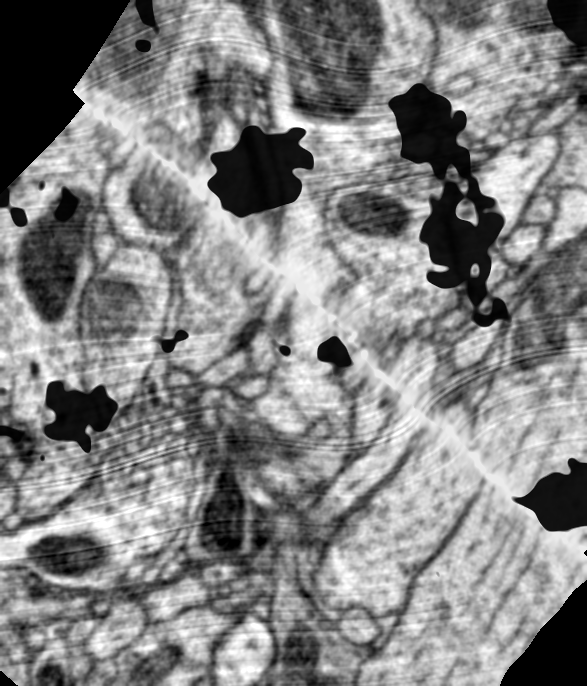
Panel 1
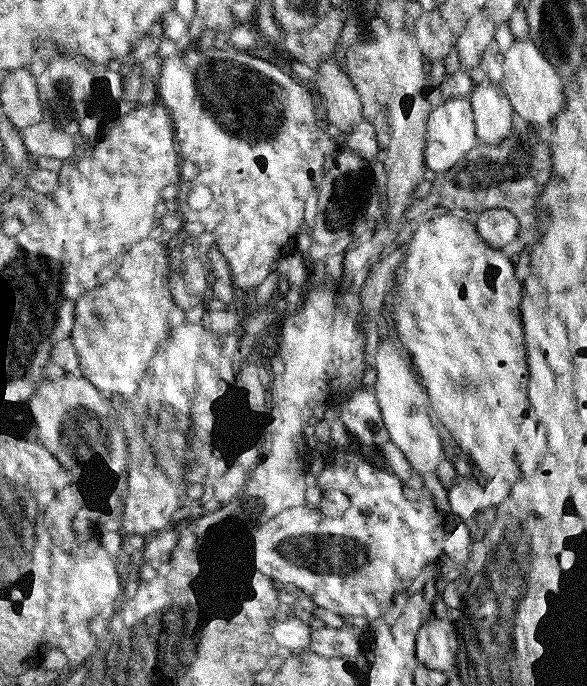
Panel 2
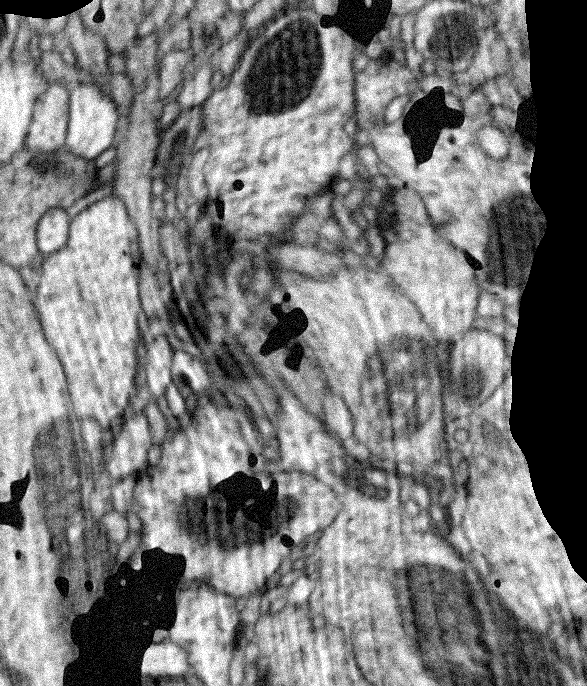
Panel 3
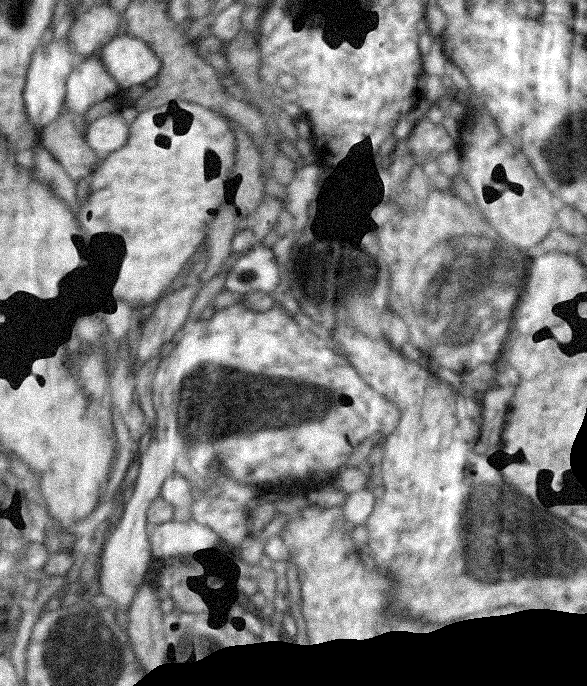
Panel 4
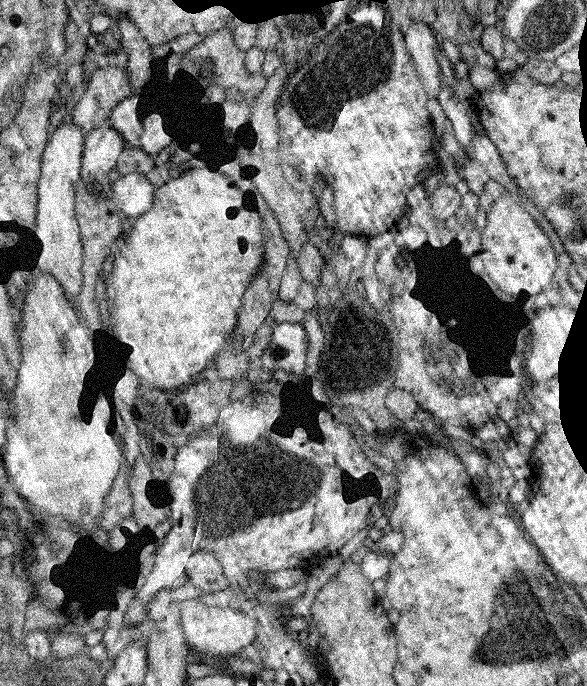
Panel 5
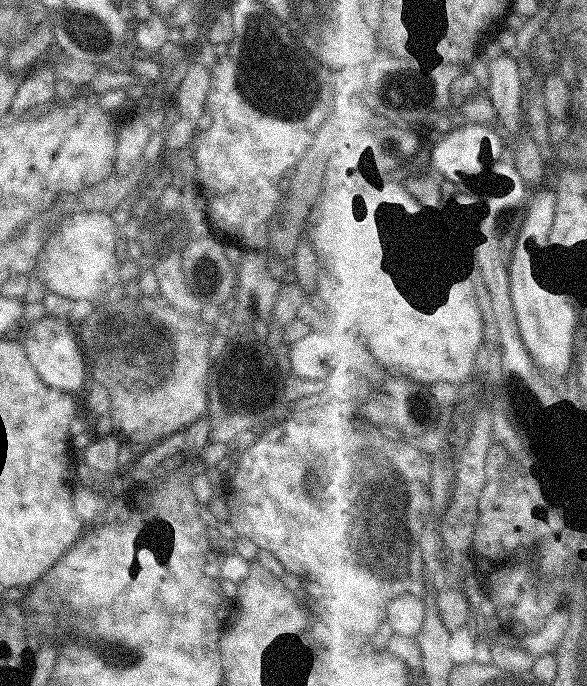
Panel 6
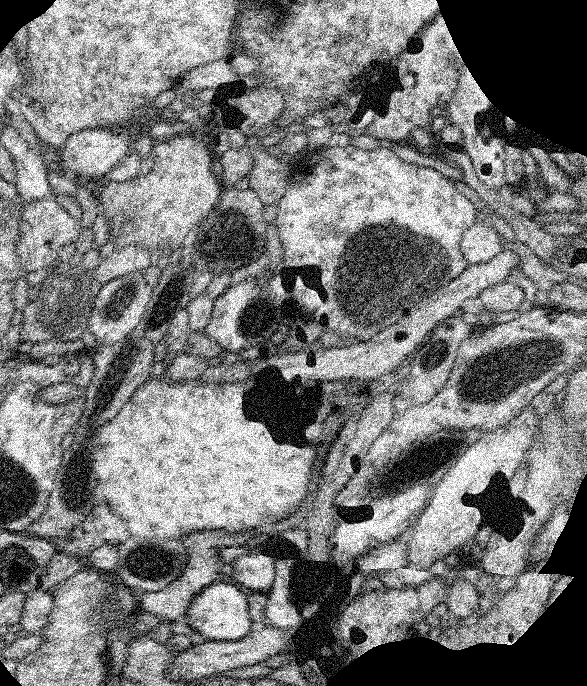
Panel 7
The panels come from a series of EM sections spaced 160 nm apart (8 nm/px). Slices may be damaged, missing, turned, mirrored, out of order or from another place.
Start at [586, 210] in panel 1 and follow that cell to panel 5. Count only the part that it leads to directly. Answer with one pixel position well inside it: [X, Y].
[221, 630]

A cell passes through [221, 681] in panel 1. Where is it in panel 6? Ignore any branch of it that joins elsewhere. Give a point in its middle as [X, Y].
[468, 151]

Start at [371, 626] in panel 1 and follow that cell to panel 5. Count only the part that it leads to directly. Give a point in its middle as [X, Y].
[134, 195]

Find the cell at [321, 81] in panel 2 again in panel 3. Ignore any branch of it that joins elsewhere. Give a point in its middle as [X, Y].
[195, 92]

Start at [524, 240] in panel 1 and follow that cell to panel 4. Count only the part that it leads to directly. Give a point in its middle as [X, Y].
[176, 490]

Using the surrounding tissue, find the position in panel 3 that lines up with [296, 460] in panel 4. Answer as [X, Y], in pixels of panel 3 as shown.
[255, 574]

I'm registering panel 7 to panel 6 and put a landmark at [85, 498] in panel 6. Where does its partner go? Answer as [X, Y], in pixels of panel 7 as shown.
[197, 76]

